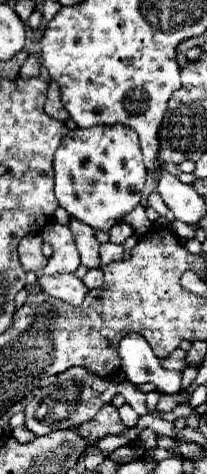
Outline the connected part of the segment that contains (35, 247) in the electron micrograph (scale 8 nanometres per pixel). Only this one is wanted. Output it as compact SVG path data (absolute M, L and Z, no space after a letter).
M24 236L18 244L18 254L20 254L20 262L24 266L26 272L36 272L42 270L46 266L46 256L42 254L42 236Z

